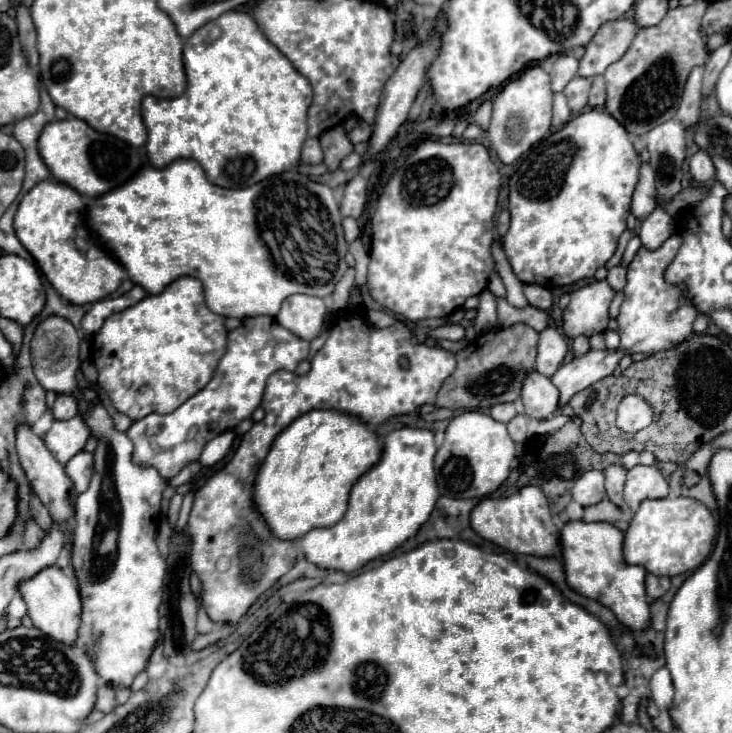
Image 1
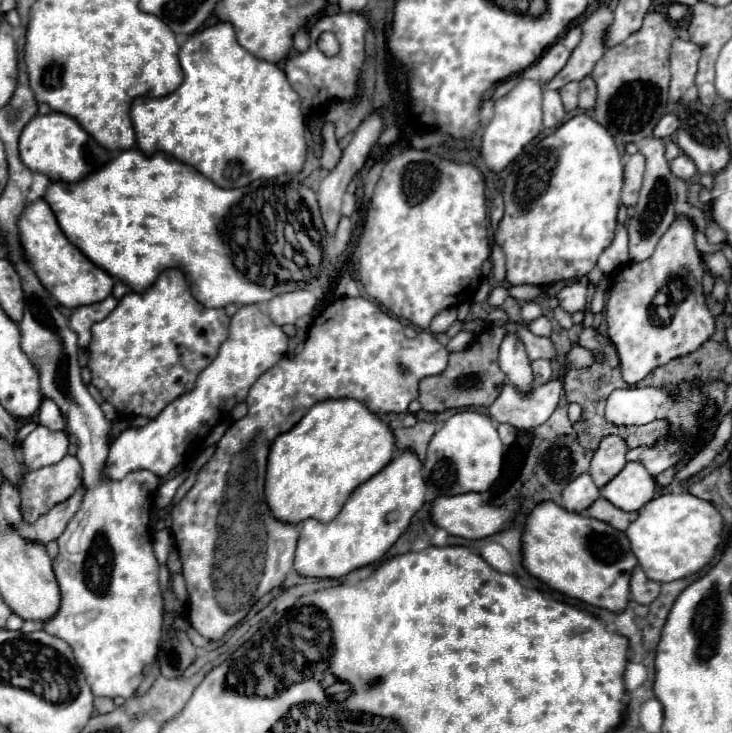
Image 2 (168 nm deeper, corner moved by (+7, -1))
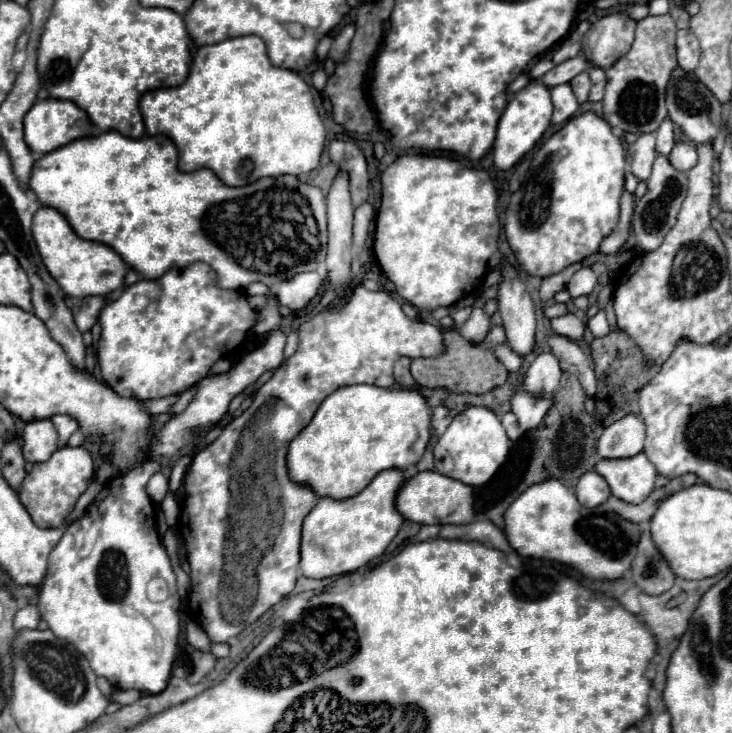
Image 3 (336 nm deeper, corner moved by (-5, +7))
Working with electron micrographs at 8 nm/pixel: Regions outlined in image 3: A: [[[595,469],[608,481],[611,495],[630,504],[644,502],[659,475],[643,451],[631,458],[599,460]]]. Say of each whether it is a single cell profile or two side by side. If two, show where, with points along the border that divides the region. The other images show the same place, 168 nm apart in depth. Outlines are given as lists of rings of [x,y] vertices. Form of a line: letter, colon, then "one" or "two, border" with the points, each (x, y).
A: one

